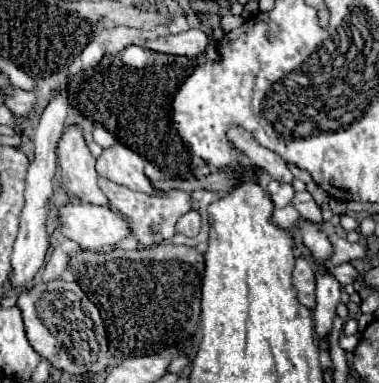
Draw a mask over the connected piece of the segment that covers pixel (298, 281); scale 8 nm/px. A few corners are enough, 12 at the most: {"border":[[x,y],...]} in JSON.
{"border":[[297,258],[293,286],[309,310],[315,308],[315,272],[311,262]]}

